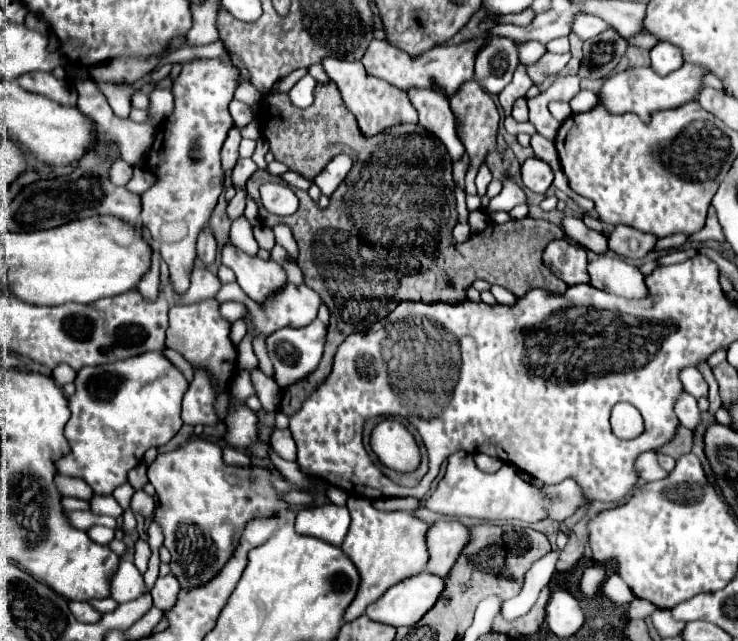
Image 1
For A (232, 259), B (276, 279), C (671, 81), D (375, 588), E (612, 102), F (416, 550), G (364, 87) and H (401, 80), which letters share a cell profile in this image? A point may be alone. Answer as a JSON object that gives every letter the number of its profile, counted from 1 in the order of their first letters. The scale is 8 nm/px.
{"A":1,"B":1,"C":2,"D":3,"E":2,"F":3,"G":4,"H":5}

